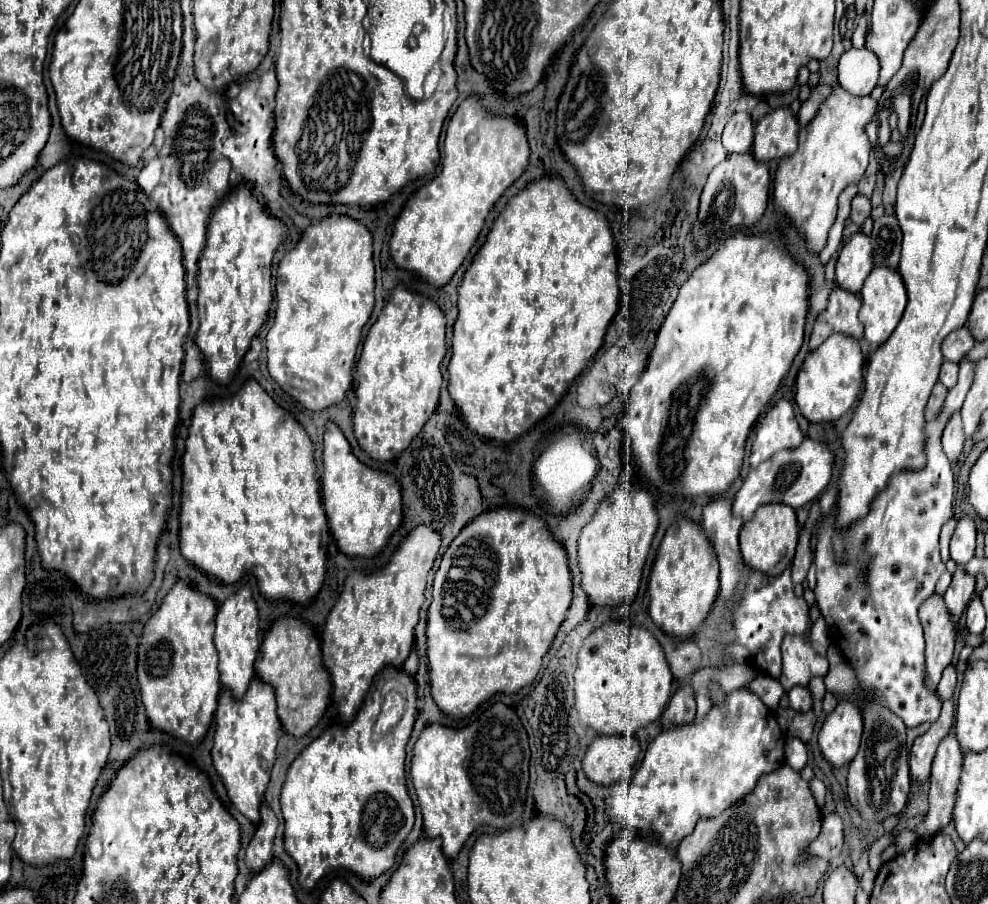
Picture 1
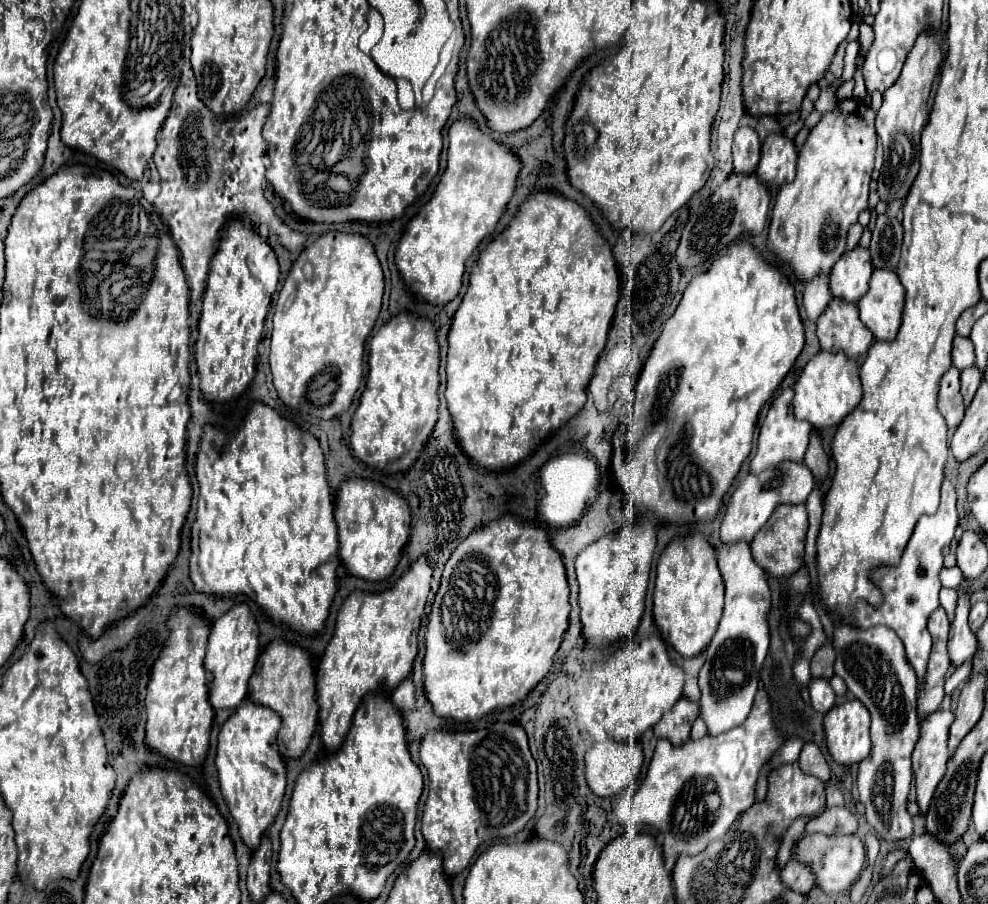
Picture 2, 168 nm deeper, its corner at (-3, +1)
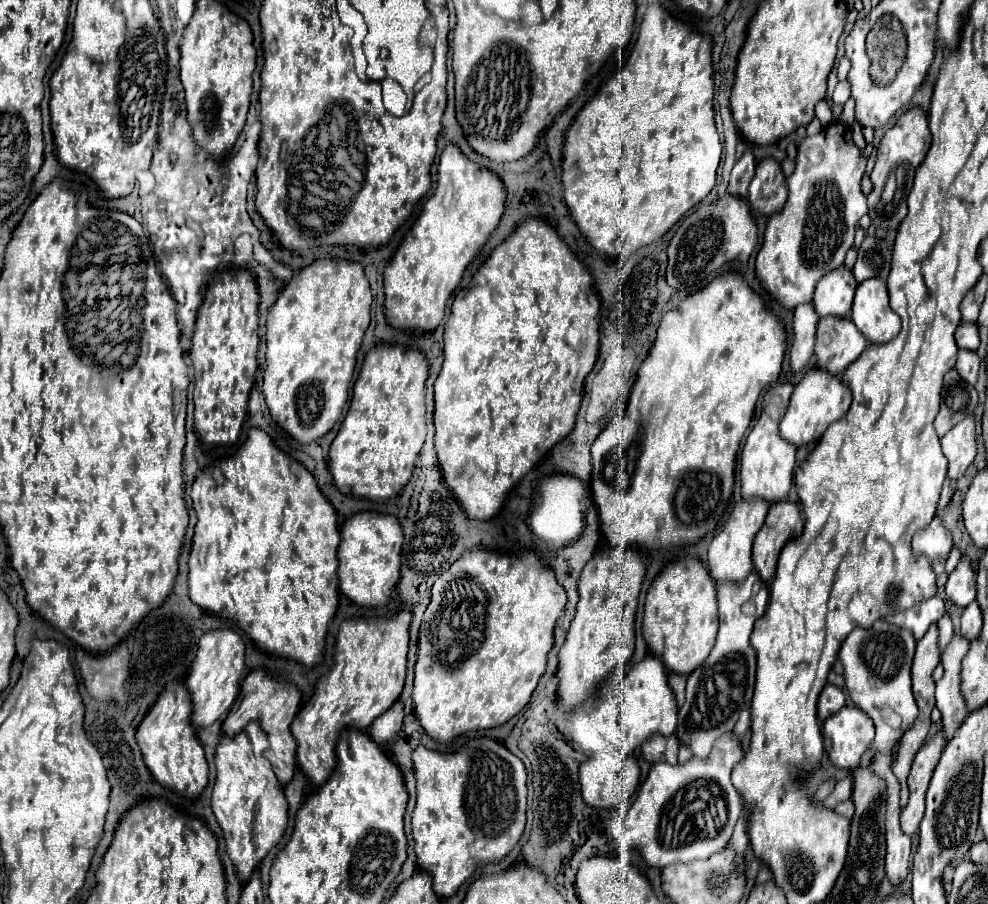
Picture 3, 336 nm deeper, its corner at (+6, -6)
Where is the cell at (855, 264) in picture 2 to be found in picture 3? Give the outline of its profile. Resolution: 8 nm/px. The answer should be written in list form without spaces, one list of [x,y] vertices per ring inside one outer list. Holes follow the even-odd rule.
[[[844,264],[838,270],[828,272],[818,282],[814,292],[814,306],[818,316],[848,318],[856,286],[858,282],[854,280],[852,270],[846,268]]]

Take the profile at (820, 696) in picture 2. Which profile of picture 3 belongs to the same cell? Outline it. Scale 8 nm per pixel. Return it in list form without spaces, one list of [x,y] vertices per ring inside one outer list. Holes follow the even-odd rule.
[[[826,684],[818,696],[818,720],[826,720],[830,714],[838,712],[846,702],[846,696],[840,688]]]

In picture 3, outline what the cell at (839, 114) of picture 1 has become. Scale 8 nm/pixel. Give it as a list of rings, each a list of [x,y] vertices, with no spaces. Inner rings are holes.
[[[830,122],[816,136],[806,136],[798,144],[796,170],[788,178],[788,200],[784,208],[770,216],[762,248],[756,256],[756,276],[762,286],[788,310],[794,310],[802,302],[812,302],[814,288],[822,276],[844,264],[846,250],[854,242],[854,228],[858,220],[868,214],[868,202],[862,194],[860,182],[866,168],[866,160],[852,140],[852,130],[844,122]]]

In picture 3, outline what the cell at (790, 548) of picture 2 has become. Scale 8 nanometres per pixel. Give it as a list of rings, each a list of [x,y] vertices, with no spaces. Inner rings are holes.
[[[774,502],[766,516],[764,526],[754,538],[752,562],[764,582],[770,582],[776,572],[776,562],[782,548],[798,538],[804,530],[804,518],[798,504],[794,502]]]

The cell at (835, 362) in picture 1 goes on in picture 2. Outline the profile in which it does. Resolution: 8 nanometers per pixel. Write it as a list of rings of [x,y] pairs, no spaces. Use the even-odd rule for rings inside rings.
[[[819,351],[801,371],[799,381],[795,383],[795,397],[791,405],[795,417],[809,421],[815,429],[825,429],[839,425],[859,405],[861,397],[863,389],[859,381],[857,361],[851,361],[851,357],[845,353]]]

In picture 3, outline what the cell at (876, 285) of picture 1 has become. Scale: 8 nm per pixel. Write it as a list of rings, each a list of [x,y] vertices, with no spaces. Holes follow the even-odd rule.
[[[878,278],[858,284],[850,318],[870,344],[886,344],[900,332],[900,320],[888,304],[886,282]]]

